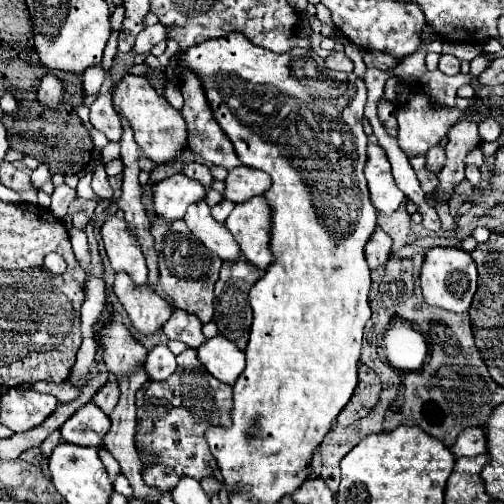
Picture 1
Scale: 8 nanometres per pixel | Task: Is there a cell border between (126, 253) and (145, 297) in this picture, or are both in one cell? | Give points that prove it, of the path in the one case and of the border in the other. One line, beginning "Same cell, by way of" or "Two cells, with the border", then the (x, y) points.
Two cells, with the border (116, 274), (126, 273), (126, 276), (129, 276), (130, 280), (133, 280), (134, 284), (137, 284), (139, 287), (148, 284)

